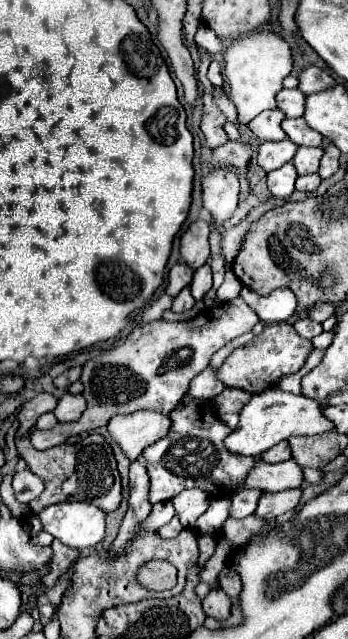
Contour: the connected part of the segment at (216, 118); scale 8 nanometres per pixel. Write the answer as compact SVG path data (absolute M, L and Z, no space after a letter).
M197 46L202 62L201 67L197 69L197 77L199 77L199 81L201 81L201 85L203 85L203 95L201 95L201 99L203 99L203 119L201 119L201 131L203 131L203 135L205 135L205 139L207 139L207 145L209 145L209 149L215 149L215 147L219 147L219 145L223 145L229 137L227 137L227 133L225 133L225 129L223 129L223 123L227 121L225 119L225 115L215 107L215 103L211 101L211 93L216 86L211 85L211 81L207 79L207 67L209 67L209 55L205 49Z

